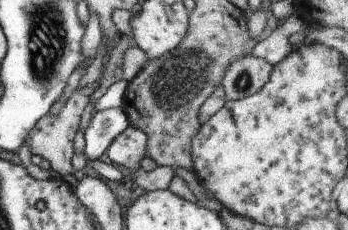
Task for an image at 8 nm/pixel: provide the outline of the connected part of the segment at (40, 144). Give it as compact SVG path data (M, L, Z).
M98 79L95 82L87 84L79 91L73 90L56 116L49 117L48 113L46 113L46 115L42 116L34 124L34 128L29 131L27 142L29 143L31 153L39 155L42 159L46 159L51 167L51 171L56 172L60 178L64 177L64 175L72 175L74 171L70 164L70 158L73 155L72 141L76 137L76 130L80 123L82 110L88 103L89 96L92 94L90 93L91 89L94 89L94 92L97 86Z

